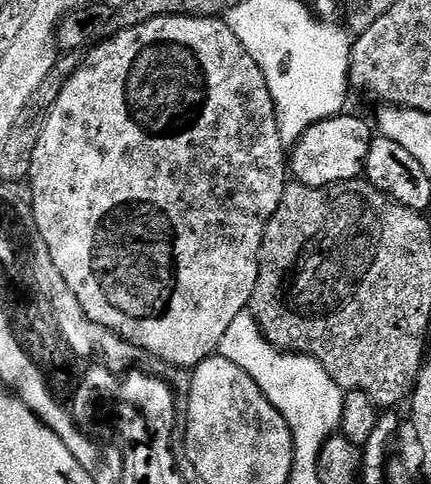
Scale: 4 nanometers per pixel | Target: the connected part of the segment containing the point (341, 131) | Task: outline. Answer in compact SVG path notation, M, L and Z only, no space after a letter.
M342 113L311 125L296 140L291 151L291 175L308 187L330 187L358 178L364 172L369 147L375 138L372 126L368 127L357 115Z

